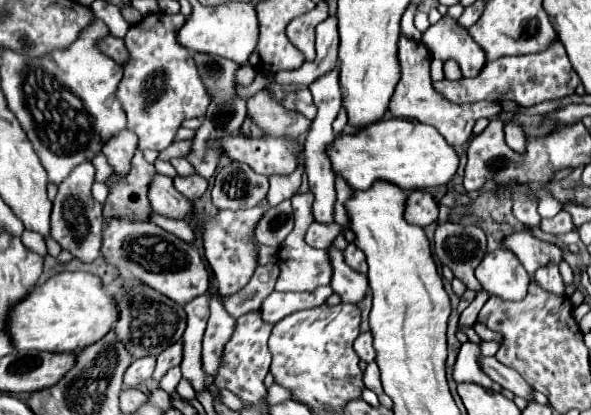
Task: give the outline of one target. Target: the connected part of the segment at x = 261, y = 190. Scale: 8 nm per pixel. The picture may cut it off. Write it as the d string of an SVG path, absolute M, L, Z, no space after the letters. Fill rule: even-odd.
M229 163L215 175L211 189L213 205L217 209L249 209L259 205L269 189L265 175L255 173L247 163Z

